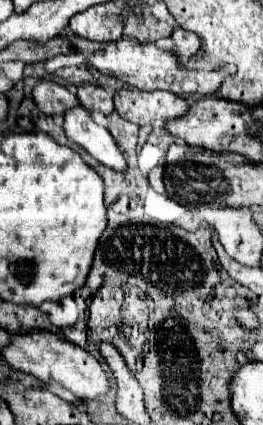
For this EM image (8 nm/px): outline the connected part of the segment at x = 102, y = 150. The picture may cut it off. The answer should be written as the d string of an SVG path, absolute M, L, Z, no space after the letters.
M84 106L66 110L64 132L72 142L80 144L104 166L114 170L126 170L126 160L120 148L116 146L112 134L106 128L98 126Z

